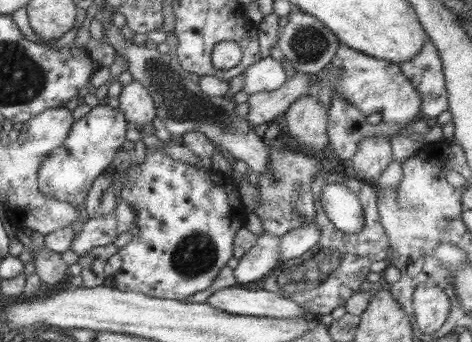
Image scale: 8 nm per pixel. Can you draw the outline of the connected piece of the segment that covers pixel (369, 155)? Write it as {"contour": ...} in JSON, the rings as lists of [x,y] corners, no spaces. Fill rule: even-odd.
{"contour":[[[385,136],[362,138],[351,158],[356,178],[370,183],[393,160],[390,139],[385,138]]]}

